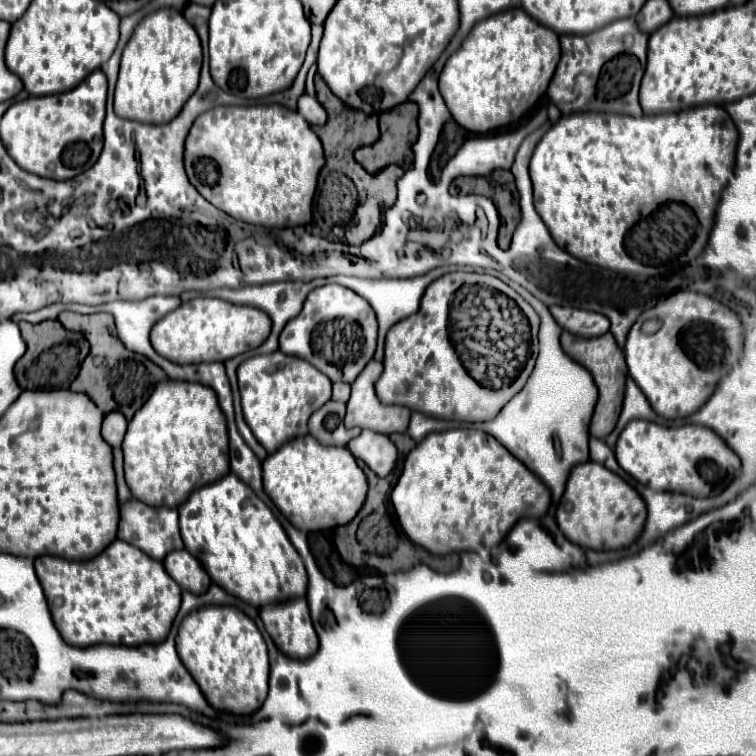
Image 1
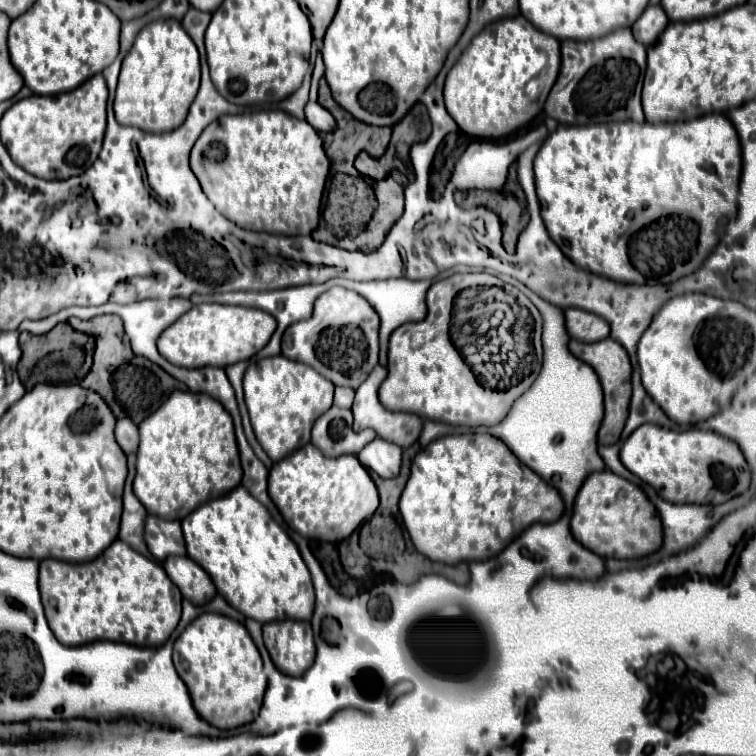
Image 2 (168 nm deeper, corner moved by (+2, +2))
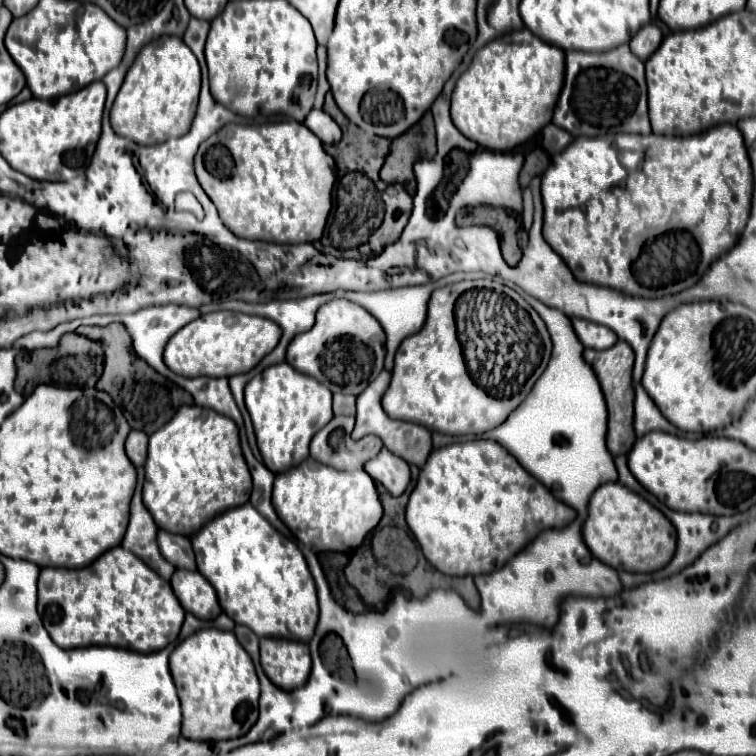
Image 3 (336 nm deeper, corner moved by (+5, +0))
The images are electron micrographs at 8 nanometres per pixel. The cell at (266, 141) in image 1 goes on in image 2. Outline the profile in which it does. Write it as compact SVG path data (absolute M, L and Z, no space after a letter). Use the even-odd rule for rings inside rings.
M260 110L250 114L226 114L208 124L196 140L190 154L190 168L196 174L208 200L228 220L246 230L270 234L310 234L318 226L320 200L330 162L322 148L318 132L296 116L282 110Z

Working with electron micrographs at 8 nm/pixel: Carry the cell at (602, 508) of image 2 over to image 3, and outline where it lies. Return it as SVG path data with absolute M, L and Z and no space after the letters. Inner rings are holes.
M609 482L595 490L589 500L589 516L583 526L583 538L593 556L615 570L655 572L669 564L677 548L677 532L671 522L639 494L621 482Z

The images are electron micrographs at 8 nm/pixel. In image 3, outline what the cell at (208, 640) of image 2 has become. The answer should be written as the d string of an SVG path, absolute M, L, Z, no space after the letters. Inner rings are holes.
M199 630L185 638L169 658L169 670L183 708L181 734L189 740L217 742L245 736L257 722L259 680L249 654L233 632Z

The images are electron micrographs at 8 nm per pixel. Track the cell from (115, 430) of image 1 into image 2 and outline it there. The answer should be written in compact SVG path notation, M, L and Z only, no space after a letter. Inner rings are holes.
M120 418L116 422L116 430L114 430L116 442L120 444L120 448L126 454L134 454L136 452L136 444L138 444L138 436L136 436L136 424L128 418Z

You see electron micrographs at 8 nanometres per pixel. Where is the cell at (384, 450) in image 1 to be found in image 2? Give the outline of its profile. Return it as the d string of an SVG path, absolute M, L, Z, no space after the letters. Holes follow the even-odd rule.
M374 438L356 456L366 468L374 470L380 478L394 478L400 472L402 448L388 440Z

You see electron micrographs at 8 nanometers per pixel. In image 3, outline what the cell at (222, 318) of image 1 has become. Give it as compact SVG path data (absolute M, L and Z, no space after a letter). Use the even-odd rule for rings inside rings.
M209 312L183 326L165 348L165 364L179 376L231 378L255 368L279 342L281 328L261 316L241 312Z

